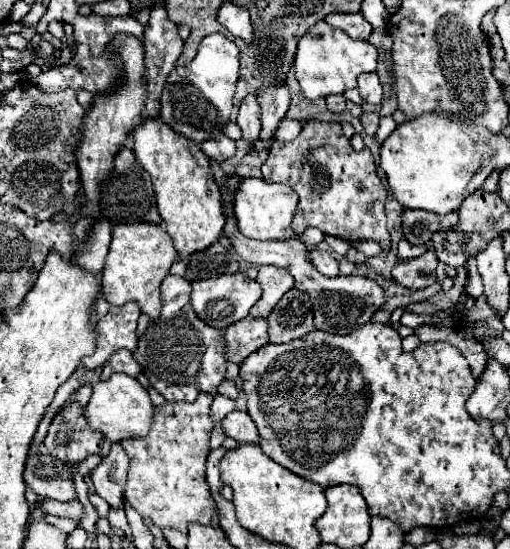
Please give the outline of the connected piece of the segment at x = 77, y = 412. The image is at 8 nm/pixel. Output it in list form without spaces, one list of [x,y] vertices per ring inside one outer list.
[[[66,403],[56,411],[44,445],[62,461],[78,465],[88,455],[98,455],[102,449],[102,433],[94,433],[84,415],[84,405]]]

